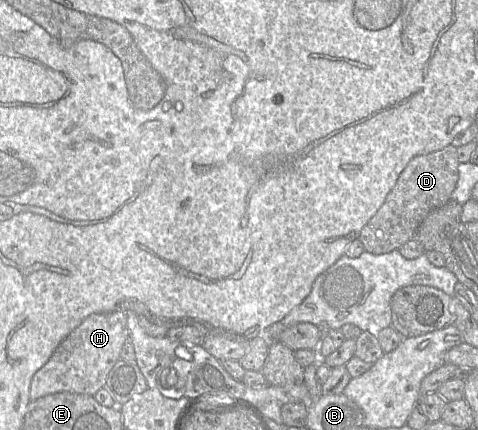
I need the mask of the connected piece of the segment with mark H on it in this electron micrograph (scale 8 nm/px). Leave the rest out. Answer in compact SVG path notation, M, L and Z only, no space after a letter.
M122 311L92 314L86 317L55 349L49 360L33 375L30 385L30 400L56 392L71 392L94 395L106 384L107 376L116 362L121 359L120 352L129 340L126 314Z

